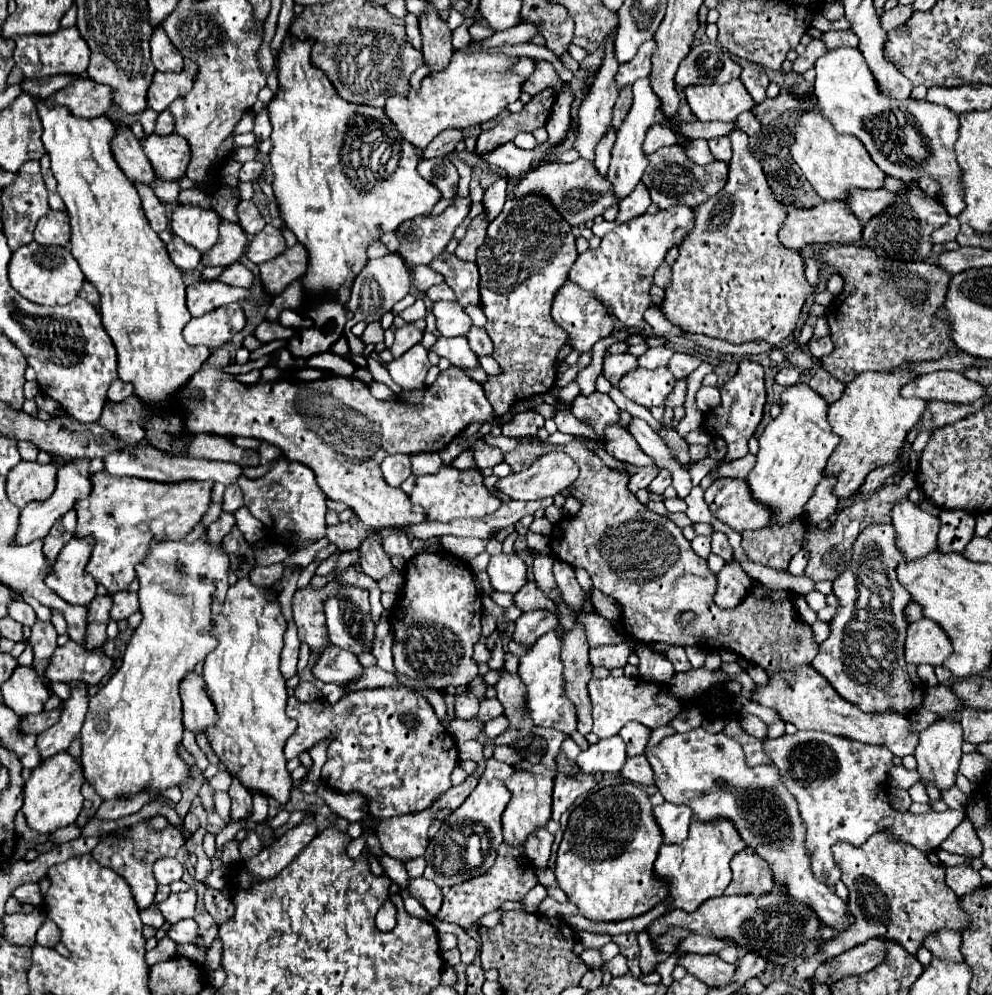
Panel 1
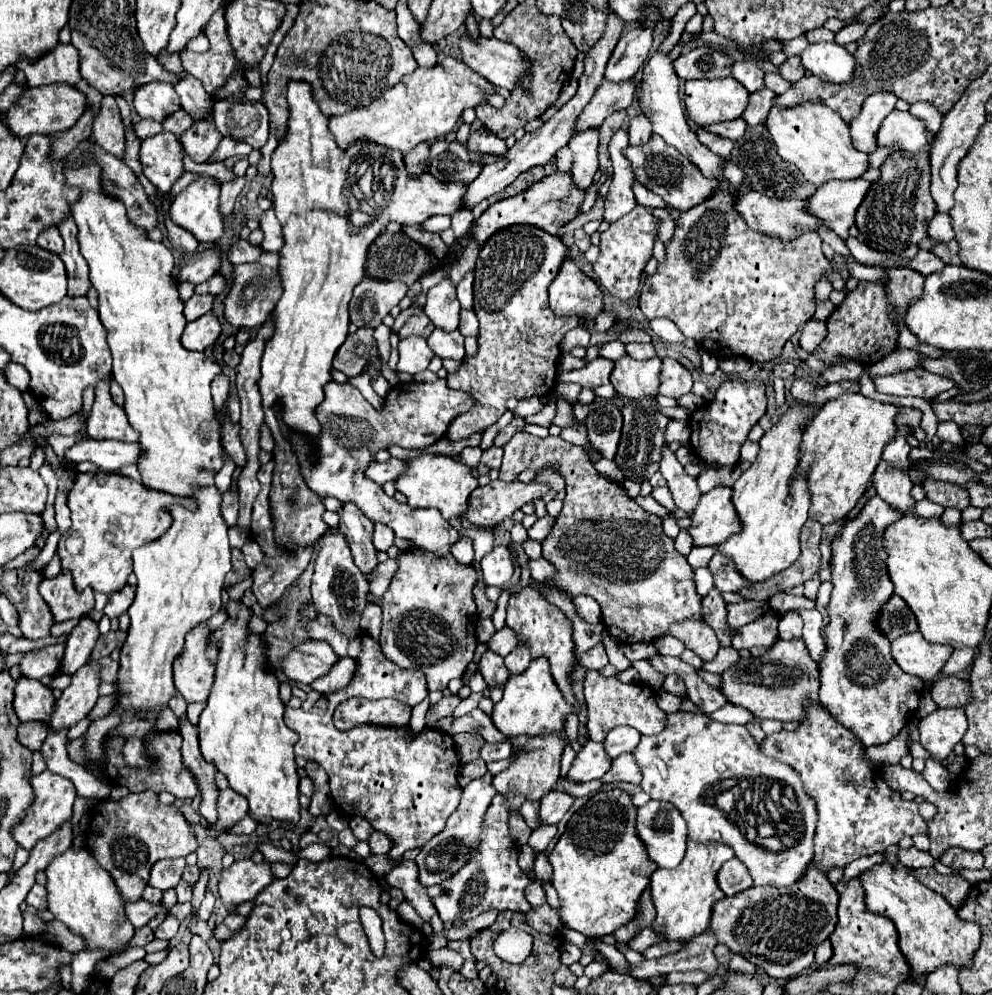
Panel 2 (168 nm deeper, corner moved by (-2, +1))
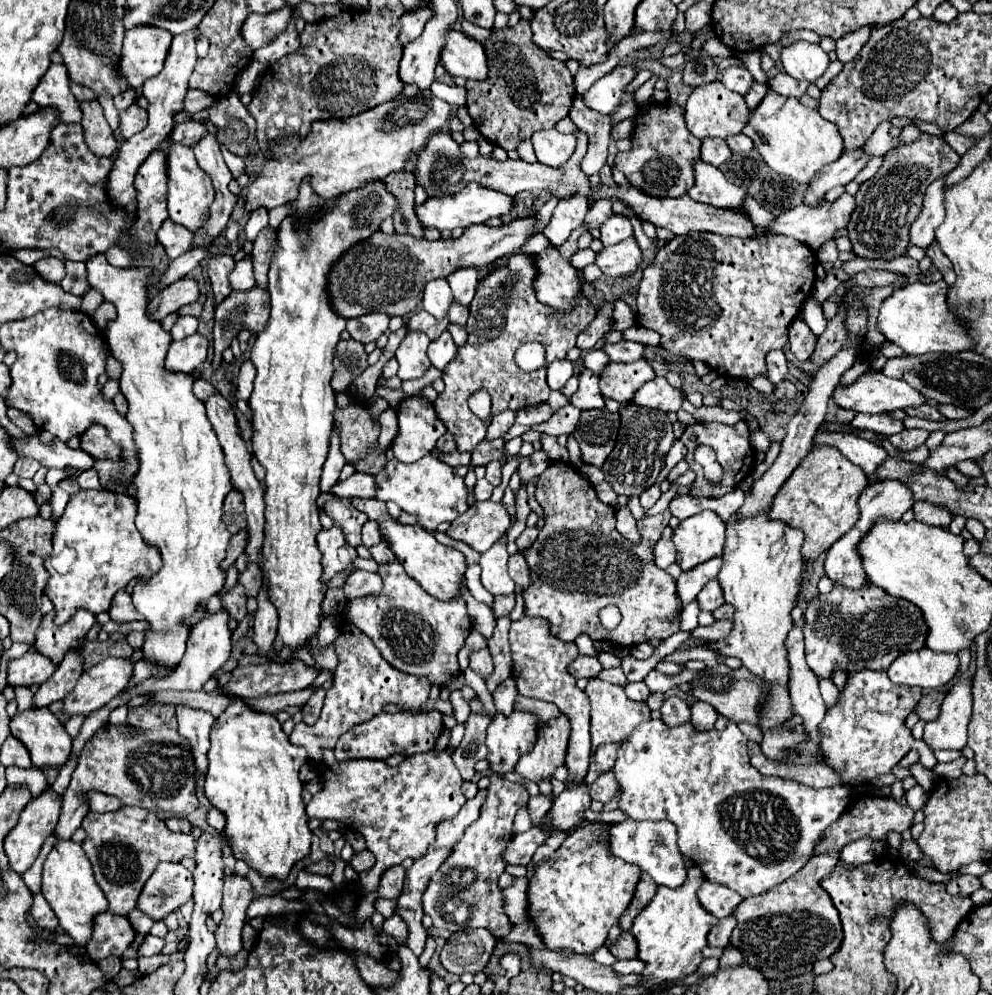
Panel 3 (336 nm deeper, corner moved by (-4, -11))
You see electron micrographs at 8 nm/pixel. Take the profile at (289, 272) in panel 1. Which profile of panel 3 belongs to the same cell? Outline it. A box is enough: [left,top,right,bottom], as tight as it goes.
[213,284,269,370]

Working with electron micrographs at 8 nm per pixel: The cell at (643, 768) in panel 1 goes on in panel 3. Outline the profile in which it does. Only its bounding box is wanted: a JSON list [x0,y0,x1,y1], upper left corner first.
[591,770,619,804]

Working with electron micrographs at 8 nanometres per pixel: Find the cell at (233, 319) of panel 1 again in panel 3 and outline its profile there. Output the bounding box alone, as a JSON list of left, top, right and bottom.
[165,334,209,372]

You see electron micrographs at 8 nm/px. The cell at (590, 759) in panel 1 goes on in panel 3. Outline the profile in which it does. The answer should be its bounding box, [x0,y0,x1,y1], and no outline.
[549,780,591,832]

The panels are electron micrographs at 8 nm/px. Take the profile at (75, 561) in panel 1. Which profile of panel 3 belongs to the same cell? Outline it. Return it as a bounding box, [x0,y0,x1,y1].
[35,610,95,664]

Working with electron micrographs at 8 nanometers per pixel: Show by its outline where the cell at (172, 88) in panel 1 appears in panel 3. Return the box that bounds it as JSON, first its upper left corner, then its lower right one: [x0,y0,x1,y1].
[121,104,147,138]

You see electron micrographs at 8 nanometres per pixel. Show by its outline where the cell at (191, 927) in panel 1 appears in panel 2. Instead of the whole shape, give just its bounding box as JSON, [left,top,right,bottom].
[153,916,179,940]

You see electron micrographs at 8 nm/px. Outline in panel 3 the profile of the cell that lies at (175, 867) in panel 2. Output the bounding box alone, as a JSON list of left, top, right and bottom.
[137,862,193,920]

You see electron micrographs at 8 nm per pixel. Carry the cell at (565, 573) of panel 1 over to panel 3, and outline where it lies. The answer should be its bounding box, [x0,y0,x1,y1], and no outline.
[509,554,531,588]

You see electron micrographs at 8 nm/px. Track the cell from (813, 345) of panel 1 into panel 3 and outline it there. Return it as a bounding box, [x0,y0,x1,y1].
[789,318,817,362]

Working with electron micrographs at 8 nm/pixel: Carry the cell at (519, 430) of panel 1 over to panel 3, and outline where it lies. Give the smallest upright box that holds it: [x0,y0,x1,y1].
[471,438,509,466]

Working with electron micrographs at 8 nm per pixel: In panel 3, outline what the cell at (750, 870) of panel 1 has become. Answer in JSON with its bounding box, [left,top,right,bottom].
[697,880,743,918]

